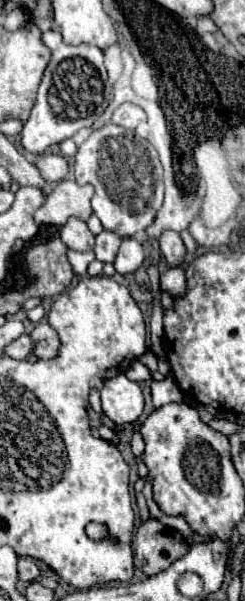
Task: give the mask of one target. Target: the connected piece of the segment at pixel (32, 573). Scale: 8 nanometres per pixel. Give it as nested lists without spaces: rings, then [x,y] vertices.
[[[20,557],[18,559],[18,575],[22,581],[38,581],[40,579],[40,569],[34,559],[30,557]]]

